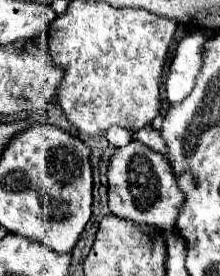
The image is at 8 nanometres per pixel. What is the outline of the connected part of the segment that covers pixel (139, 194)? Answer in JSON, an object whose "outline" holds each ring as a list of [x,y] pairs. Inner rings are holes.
{"outline":[[[131,140],[125,148],[119,148],[113,154],[107,178],[109,178],[107,198],[111,214],[123,220],[149,224],[163,230],[171,230],[175,226],[183,194],[179,194],[179,188],[175,186],[175,176],[171,174],[171,166],[167,166],[167,160],[159,152],[153,152],[139,140]]]}

